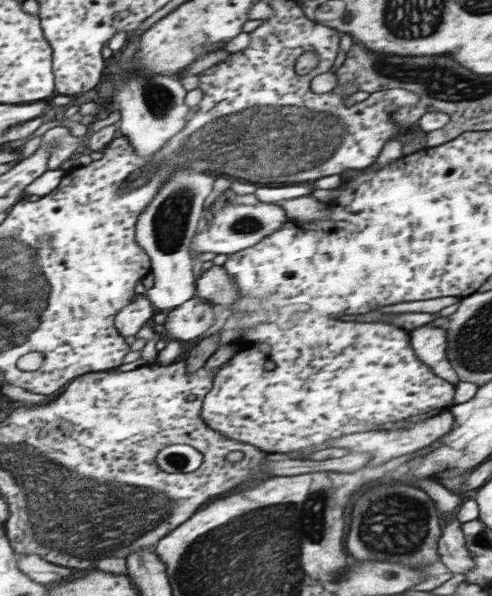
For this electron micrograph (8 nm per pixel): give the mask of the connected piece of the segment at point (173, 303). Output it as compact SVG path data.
M180 169L139 216L137 241L151 257L152 272L155 274L155 284L152 289L145 291L145 295L158 312L176 310L196 297L198 277L193 276L194 253L191 245L199 228L199 220L203 217L203 210L207 208L205 200L211 192L211 184L213 178L206 173Z

